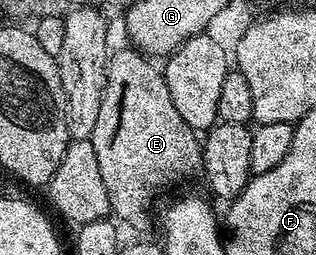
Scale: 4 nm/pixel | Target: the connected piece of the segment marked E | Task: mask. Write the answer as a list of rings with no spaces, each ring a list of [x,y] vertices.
[[[128,48],[121,52],[113,51],[109,55],[106,86],[102,90],[102,107],[98,110],[91,142],[94,155],[98,158],[102,183],[106,185],[106,198],[110,198],[111,215],[117,221],[125,220],[132,228],[144,228],[148,224],[152,199],[162,195],[171,184],[186,179],[195,168],[197,171],[201,167],[202,140],[190,126],[186,126],[186,122],[182,122],[178,110],[174,110],[174,102],[170,102],[170,90],[166,90],[163,71],[159,67],[155,68],[152,65],[155,63],[147,55]]]

